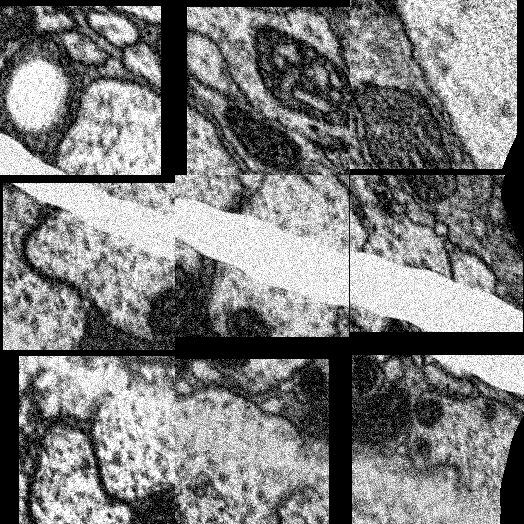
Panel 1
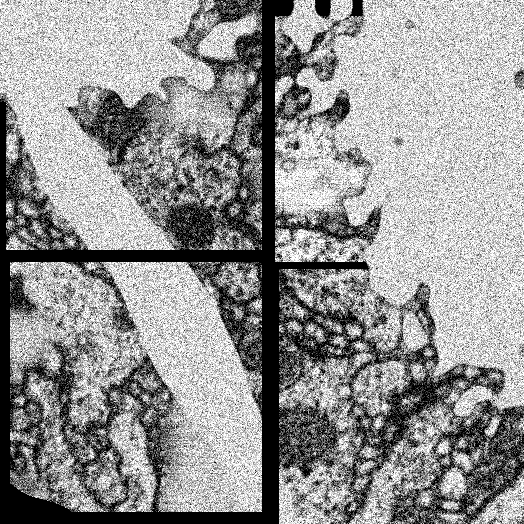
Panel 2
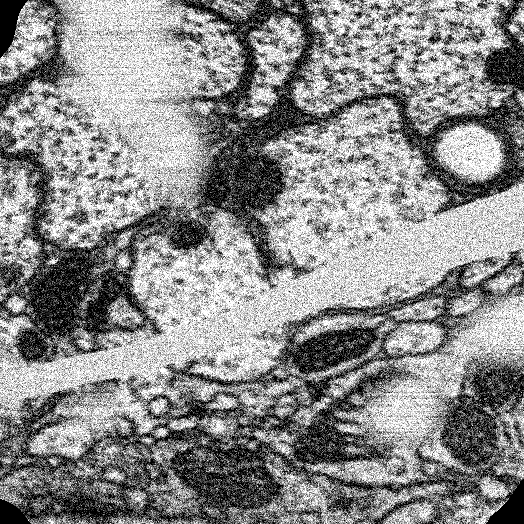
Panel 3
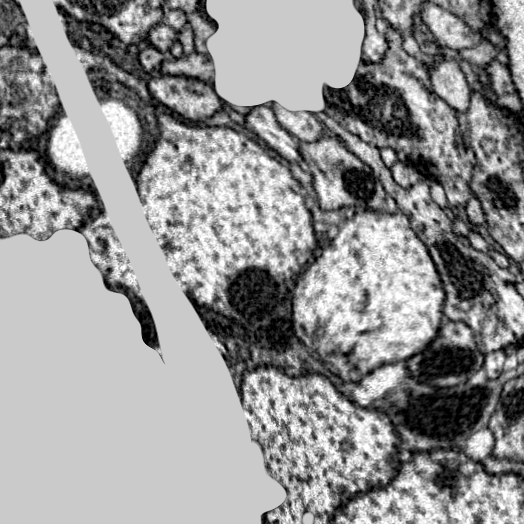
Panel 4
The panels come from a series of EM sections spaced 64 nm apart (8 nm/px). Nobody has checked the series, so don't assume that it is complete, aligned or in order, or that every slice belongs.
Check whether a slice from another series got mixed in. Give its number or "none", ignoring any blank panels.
2

